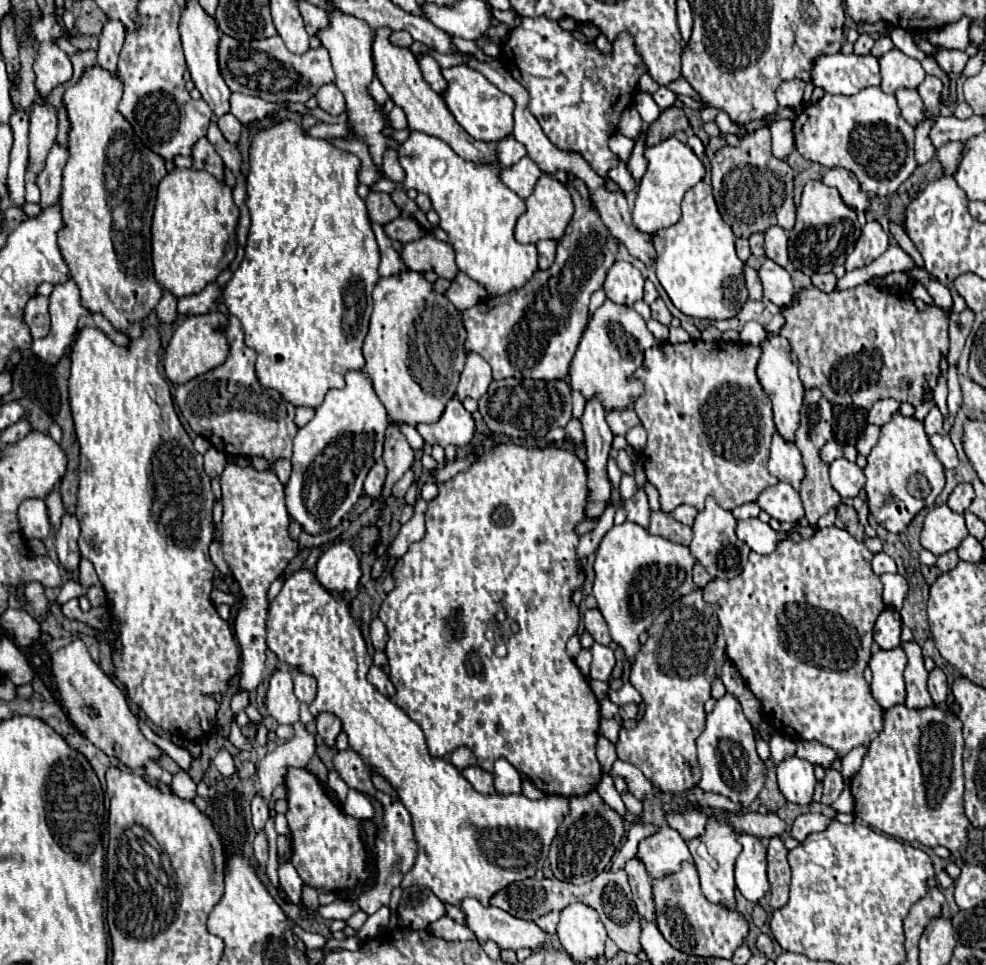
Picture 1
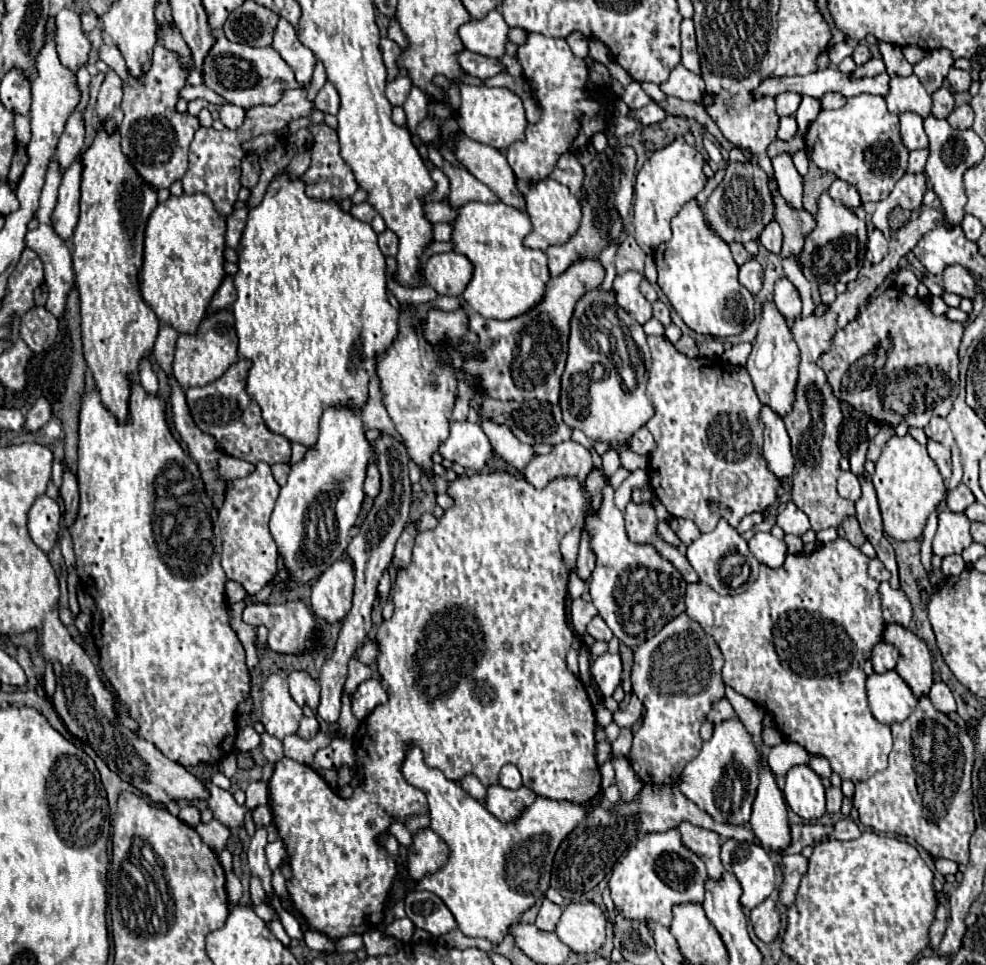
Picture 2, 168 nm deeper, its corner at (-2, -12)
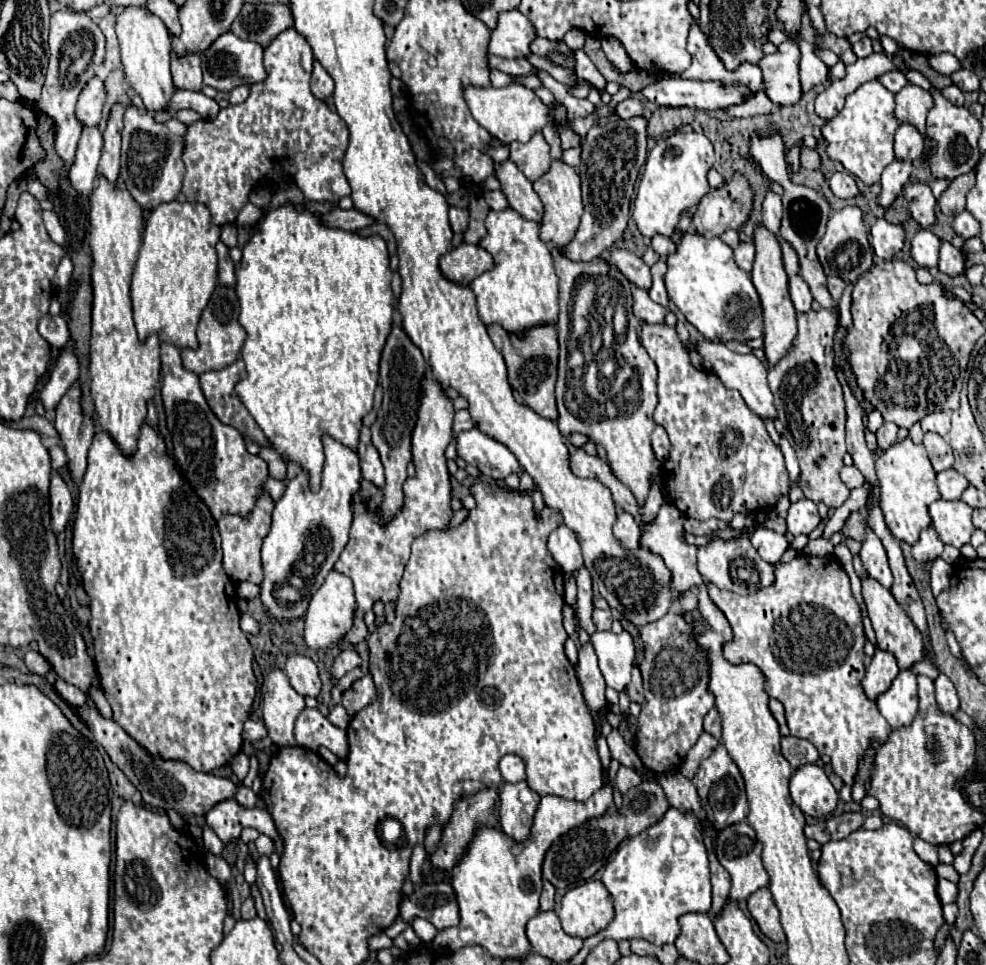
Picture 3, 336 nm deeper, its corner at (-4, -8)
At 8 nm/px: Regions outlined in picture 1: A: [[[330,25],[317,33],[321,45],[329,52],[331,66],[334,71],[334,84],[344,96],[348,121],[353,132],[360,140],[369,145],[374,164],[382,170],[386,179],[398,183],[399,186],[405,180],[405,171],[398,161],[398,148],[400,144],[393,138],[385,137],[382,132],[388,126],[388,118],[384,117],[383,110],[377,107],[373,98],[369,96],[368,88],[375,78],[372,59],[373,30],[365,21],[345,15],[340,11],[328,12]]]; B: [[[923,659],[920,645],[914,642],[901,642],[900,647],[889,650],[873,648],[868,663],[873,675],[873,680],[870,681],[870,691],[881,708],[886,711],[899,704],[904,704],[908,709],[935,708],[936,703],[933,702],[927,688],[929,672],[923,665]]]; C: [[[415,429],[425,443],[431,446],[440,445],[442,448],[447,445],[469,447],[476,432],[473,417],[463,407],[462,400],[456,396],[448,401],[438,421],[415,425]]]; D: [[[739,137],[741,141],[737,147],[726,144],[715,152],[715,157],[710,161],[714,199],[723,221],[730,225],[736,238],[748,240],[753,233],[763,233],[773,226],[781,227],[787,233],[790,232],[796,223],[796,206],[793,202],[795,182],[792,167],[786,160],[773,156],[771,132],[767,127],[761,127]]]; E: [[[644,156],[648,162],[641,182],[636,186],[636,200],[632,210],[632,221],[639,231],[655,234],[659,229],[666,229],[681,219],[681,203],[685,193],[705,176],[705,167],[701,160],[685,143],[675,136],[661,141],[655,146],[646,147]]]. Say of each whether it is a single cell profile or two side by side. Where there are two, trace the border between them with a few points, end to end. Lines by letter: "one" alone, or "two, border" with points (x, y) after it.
A: two, border (397, 148), (391, 146), (383, 154), (381, 168)
B: two, border (900, 646), (906, 656), (906, 665), (903, 672), (905, 685), (904, 703)
C: one
D: one
E: one

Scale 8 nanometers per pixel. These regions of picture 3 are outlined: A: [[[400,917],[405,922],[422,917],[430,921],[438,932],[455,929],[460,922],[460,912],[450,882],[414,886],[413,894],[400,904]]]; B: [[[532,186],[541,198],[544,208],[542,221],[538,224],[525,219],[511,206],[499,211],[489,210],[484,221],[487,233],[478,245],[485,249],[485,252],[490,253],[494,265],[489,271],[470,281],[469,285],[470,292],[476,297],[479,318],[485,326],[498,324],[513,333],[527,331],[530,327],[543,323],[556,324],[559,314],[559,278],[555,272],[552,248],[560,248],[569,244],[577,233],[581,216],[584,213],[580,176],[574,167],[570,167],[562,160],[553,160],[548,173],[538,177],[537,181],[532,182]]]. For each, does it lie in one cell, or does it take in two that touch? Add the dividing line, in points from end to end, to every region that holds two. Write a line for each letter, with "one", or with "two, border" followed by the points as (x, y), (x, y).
A: one
B: two, border (539, 224), (538, 235), (552, 247)

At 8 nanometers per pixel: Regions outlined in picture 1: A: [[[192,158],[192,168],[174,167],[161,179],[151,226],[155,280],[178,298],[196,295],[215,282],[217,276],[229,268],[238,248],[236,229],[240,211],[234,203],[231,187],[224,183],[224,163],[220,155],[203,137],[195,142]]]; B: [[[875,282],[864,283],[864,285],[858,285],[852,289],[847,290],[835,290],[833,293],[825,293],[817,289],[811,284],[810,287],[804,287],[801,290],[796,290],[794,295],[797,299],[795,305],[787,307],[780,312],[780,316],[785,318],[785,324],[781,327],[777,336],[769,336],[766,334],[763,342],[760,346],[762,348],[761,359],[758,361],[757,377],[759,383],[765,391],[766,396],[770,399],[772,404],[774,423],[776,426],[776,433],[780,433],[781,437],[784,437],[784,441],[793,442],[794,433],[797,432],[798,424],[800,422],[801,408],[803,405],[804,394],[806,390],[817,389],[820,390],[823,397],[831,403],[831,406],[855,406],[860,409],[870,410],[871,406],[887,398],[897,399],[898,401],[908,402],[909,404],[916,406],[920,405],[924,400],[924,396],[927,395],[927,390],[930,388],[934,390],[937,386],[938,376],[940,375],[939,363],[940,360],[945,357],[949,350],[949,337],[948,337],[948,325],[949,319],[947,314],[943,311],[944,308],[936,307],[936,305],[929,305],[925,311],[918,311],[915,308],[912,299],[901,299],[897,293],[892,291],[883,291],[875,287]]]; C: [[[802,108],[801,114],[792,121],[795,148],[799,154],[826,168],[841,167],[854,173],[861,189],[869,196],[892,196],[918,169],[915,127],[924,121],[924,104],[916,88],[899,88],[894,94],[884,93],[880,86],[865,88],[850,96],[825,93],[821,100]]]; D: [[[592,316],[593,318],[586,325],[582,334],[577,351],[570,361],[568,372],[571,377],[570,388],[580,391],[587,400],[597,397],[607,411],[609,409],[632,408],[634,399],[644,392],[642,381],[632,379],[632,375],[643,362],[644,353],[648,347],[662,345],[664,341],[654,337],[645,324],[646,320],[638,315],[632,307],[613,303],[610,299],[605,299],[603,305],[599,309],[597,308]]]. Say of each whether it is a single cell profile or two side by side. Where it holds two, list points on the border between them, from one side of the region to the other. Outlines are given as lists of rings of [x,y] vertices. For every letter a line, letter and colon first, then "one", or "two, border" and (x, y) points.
A: two, border (192, 168), (202, 168), (223, 180)
B: two, border (778, 335), (780, 334), (789, 345), (789, 349), (795, 358), (798, 377), (805, 390)
C: two, border (894, 93), (901, 115), (914, 127)
D: one

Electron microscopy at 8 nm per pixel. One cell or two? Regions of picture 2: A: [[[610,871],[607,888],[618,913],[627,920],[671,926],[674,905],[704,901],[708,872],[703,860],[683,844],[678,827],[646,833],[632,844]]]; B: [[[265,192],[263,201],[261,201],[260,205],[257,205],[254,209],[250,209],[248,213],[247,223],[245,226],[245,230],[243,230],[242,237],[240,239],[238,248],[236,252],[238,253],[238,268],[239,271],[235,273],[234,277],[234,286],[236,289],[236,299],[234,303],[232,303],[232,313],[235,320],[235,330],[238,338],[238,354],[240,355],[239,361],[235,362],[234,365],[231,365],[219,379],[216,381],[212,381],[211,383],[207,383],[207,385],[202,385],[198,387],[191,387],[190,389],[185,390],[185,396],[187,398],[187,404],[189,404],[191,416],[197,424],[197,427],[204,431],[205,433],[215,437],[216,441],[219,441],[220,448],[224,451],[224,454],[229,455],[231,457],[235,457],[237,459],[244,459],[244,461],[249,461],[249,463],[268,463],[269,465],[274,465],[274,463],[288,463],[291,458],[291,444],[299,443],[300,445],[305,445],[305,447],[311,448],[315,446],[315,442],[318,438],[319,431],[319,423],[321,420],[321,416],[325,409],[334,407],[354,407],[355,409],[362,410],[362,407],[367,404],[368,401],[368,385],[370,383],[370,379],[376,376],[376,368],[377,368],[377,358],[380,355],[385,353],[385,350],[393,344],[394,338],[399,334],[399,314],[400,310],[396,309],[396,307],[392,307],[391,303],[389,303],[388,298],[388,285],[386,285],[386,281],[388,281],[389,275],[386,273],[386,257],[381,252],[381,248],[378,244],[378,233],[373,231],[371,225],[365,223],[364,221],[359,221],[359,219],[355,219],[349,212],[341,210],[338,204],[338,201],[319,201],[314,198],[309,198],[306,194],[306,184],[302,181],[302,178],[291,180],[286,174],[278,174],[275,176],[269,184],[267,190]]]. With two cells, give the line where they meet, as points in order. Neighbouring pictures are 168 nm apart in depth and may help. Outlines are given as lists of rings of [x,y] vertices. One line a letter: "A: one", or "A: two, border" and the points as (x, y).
A: one
B: two, border (240, 358), (250, 362), (244, 377), (244, 390), (260, 408), (262, 421), (290, 444)

